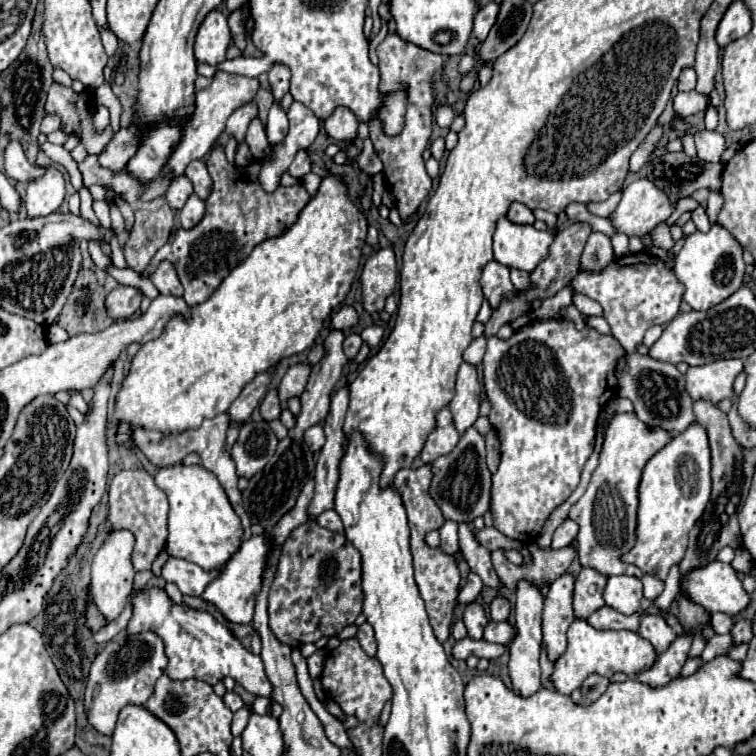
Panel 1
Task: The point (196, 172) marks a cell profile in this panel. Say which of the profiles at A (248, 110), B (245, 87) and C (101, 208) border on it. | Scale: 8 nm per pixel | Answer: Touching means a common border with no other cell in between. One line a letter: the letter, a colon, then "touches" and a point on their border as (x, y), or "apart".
A: apart
B: touches (190, 162)
C: apart

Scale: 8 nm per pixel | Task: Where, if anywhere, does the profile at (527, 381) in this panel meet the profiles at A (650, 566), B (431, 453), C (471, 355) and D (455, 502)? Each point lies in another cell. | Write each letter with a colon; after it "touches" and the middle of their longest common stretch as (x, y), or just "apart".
A: apart
B: apart
C: touches (485, 350)
D: touches (490, 491)

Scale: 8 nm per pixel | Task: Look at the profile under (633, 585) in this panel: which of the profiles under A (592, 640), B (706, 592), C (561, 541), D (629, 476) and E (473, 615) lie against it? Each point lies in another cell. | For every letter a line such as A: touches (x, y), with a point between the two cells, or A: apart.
A: apart
B: apart
C: apart
D: touches (624, 574)
E: apart

